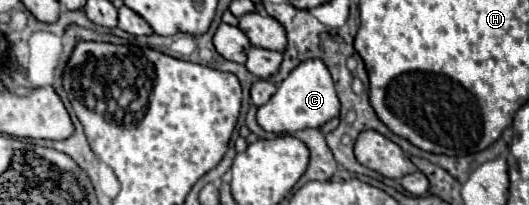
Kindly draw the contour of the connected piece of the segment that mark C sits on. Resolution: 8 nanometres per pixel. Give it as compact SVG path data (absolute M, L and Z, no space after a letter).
M321 60L301 62L277 88L275 96L257 110L257 122L263 130L275 134L293 134L305 128L319 128L339 116L339 98L327 66Z

